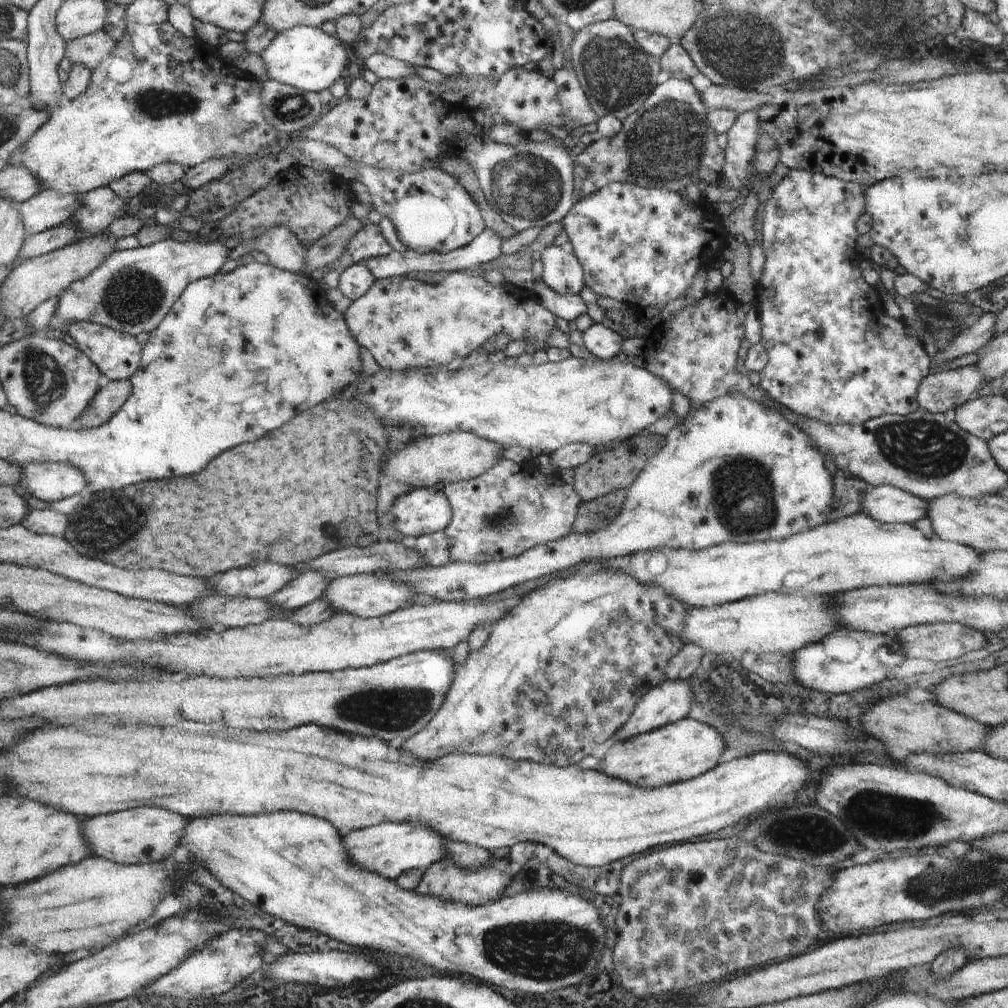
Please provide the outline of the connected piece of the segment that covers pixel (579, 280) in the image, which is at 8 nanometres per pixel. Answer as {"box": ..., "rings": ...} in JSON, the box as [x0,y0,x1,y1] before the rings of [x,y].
{"box":[537,245,585,295],"rings":[[[550,245],[537,255],[544,264],[542,281],[561,295],[579,295],[585,286],[584,266],[574,253]]]}

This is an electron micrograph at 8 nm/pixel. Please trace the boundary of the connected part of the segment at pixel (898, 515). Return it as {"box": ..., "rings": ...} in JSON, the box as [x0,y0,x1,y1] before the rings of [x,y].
{"box":[861,485,927,523],"rings":[[[890,485],[869,486],[861,498],[862,512],[883,523],[916,522],[926,517],[927,502]]]}

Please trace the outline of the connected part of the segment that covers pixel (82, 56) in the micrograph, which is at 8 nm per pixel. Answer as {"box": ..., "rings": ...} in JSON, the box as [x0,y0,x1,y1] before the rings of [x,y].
{"box":[67,28,117,70],"rings":[[[104,28],[93,35],[68,42],[67,56],[74,64],[80,63],[94,70],[113,54],[117,43],[117,40]]]}

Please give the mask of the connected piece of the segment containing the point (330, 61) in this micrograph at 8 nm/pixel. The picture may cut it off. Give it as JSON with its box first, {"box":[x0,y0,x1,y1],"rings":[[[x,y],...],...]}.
{"box":[259,25,348,92],"rings":[[[302,25],[276,33],[272,42],[259,51],[270,79],[302,89],[320,92],[330,88],[348,66],[348,52],[336,36],[327,34],[321,27]]]}

